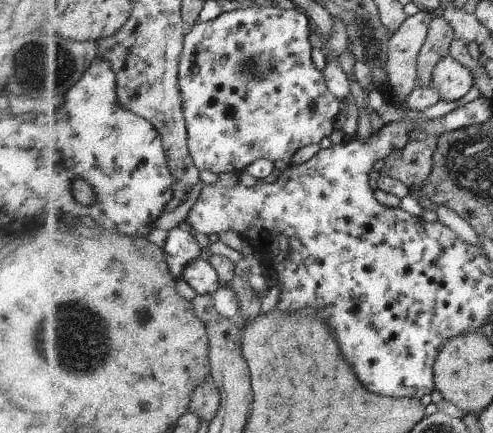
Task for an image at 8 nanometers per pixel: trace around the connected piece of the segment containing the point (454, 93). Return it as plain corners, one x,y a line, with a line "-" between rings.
450,55
439,60
431,74
432,86
439,92
439,98
452,102
464,98
472,88
472,74

